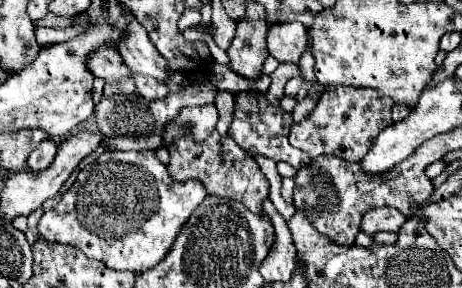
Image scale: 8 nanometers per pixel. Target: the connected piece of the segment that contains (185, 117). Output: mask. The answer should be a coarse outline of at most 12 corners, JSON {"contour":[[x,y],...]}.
{"contour":[[216,104],[188,106],[164,126],[164,148],[180,130],[204,142],[218,122]]}

